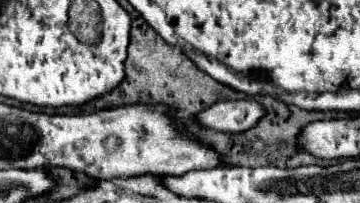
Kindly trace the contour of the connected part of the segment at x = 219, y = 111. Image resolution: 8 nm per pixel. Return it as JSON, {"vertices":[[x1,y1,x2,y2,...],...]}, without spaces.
{"vertices":[[226,100,216,102,198,114,198,120,204,126,220,132,246,132,254,128,264,116,266,108,256,100]]}

